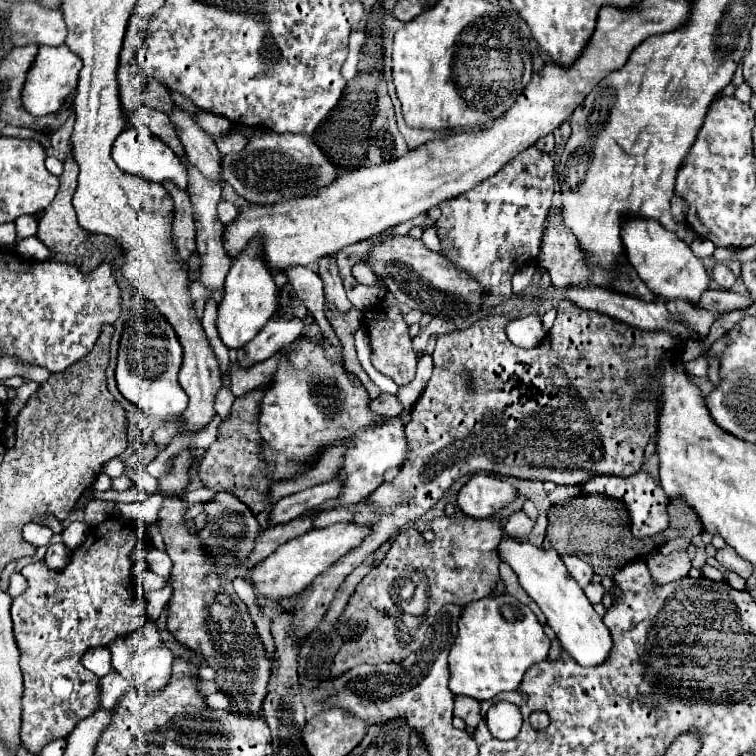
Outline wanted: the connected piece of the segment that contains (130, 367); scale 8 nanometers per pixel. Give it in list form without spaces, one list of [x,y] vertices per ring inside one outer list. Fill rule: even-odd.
[[[150,310],[128,312],[122,340],[120,340],[118,366],[116,366],[116,382],[118,382],[118,390],[122,392],[122,396],[126,396],[134,404],[138,404],[146,416],[160,418],[160,420],[180,418],[184,414],[184,410],[188,408],[188,396],[184,394],[184,390],[180,388],[180,382],[178,382],[180,366],[182,366],[182,346],[176,338],[176,332],[168,324],[168,320],[160,314],[150,316]]]

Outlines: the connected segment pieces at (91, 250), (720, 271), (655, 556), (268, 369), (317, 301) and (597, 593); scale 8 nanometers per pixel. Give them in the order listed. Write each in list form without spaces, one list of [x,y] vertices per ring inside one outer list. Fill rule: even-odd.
[[[68,152],[66,160],[64,160],[64,172],[60,176],[60,190],[56,194],[56,198],[52,200],[52,204],[44,210],[40,222],[38,222],[38,232],[36,236],[50,248],[56,252],[58,262],[70,262],[70,264],[78,264],[84,266],[84,270],[92,270],[96,266],[100,266],[102,262],[116,262],[116,258],[122,258],[122,248],[108,236],[104,234],[94,234],[84,230],[78,224],[74,206],[72,206],[72,196],[76,192],[76,182],[78,182],[78,164],[72,156],[72,152]]]
[[[716,264],[716,266],[714,266],[714,270],[712,270],[712,278],[714,278],[716,284],[718,284],[720,288],[724,288],[724,290],[728,290],[728,288],[736,282],[734,274],[732,274],[730,268],[726,268],[724,264]]]
[[[652,552],[646,558],[646,564],[648,564],[648,570],[650,570],[652,582],[656,586],[680,580],[680,578],[688,576],[688,570],[692,568],[686,552],[672,552],[670,556],[662,556],[660,552]]]
[[[275,353],[264,361],[264,364],[254,364],[248,368],[240,368],[238,362],[234,362],[230,368],[230,388],[234,396],[244,396],[252,388],[258,388],[266,382],[272,382],[272,376],[280,364],[281,354]]]
[[[288,266],[284,270],[280,270],[282,274],[286,274],[288,282],[292,284],[294,292],[302,298],[302,302],[316,314],[324,314],[324,282],[322,278],[310,270],[308,266]]]
[[[588,584],[588,588],[584,588],[584,592],[586,592],[586,596],[588,596],[588,600],[592,602],[592,604],[600,604],[602,602],[602,598],[604,598],[604,594],[606,594],[606,588],[602,586],[602,584]]]

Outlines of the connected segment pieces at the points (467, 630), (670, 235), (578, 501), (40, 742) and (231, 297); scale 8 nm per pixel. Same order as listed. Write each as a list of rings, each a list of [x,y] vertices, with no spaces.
[[[504,594],[482,598],[464,608],[464,618],[458,624],[458,636],[450,650],[450,690],[454,694],[490,700],[500,692],[518,690],[526,670],[546,660],[550,640],[546,638],[536,614],[516,598]]]
[[[630,218],[622,228],[622,242],[628,262],[656,296],[662,296],[668,302],[682,298],[688,304],[698,306],[702,294],[710,290],[710,278],[702,260],[694,256],[686,242],[682,242],[674,232],[662,228],[656,220]]]
[[[580,494],[568,506],[564,506],[564,508],[552,506],[548,510],[550,524],[548,524],[546,540],[544,540],[542,548],[544,550],[552,548],[560,556],[570,554],[570,556],[580,556],[580,558],[588,558],[588,556],[606,558],[614,568],[622,568],[624,564],[628,564],[628,562],[632,562],[640,556],[650,554],[652,550],[656,550],[656,544],[664,544],[666,540],[670,540],[680,530],[686,530],[686,534],[690,534],[690,536],[696,536],[696,534],[702,532],[702,524],[698,520],[698,516],[692,514],[692,522],[690,522],[688,516],[690,516],[692,508],[682,504],[682,500],[670,500],[668,506],[670,506],[672,514],[678,514],[678,516],[672,516],[670,532],[662,532],[662,534],[656,534],[652,538],[634,538],[630,534],[628,514],[624,512],[624,508],[618,500],[608,500],[606,496],[584,496],[584,494]]]
[[[108,520],[108,522],[102,522],[94,528],[88,530],[90,532],[90,538],[84,540],[84,544],[80,544],[76,550],[72,550],[70,554],[70,562],[66,564],[64,570],[50,570],[44,560],[36,560],[36,562],[30,562],[22,568],[22,574],[24,578],[28,580],[28,588],[24,594],[20,594],[18,598],[12,600],[12,622],[14,622],[14,636],[16,636],[16,644],[20,648],[20,668],[22,668],[22,674],[24,674],[24,696],[22,696],[22,730],[20,730],[20,738],[24,742],[24,746],[32,752],[32,754],[38,754],[42,746],[46,746],[48,742],[52,742],[54,738],[66,738],[68,732],[72,732],[72,728],[76,726],[78,720],[82,720],[84,716],[90,716],[92,712],[96,712],[96,708],[100,708],[100,678],[96,674],[92,674],[90,670],[86,670],[82,666],[82,656],[88,648],[96,648],[96,646],[108,646],[112,640],[120,638],[120,636],[126,636],[134,630],[138,630],[144,622],[146,622],[146,616],[142,614],[142,618],[136,616],[136,604],[134,602],[124,602],[124,600],[132,600],[128,598],[130,592],[132,592],[132,586],[130,586],[130,572],[136,564],[134,560],[134,554],[138,550],[142,550],[144,542],[142,538],[128,538],[128,526],[122,522],[122,520]]]
[[[254,238],[248,242],[248,248],[244,248],[236,256],[236,260],[232,262],[232,268],[226,276],[224,298],[218,304],[218,320],[216,320],[222,342],[228,348],[246,346],[260,332],[260,328],[276,314],[278,292],[280,292],[280,288],[274,282],[274,272],[266,264],[266,258],[264,258],[262,240]]]

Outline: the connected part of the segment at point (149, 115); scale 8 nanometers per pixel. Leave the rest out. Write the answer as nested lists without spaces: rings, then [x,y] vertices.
[[[146,106],[136,110],[134,120],[138,124],[148,126],[156,136],[160,136],[160,140],[164,140],[178,156],[184,156],[184,146],[180,144],[180,138],[176,134],[176,128],[172,124],[172,120],[168,118],[168,114],[164,112],[156,112],[156,110],[148,110]]]

